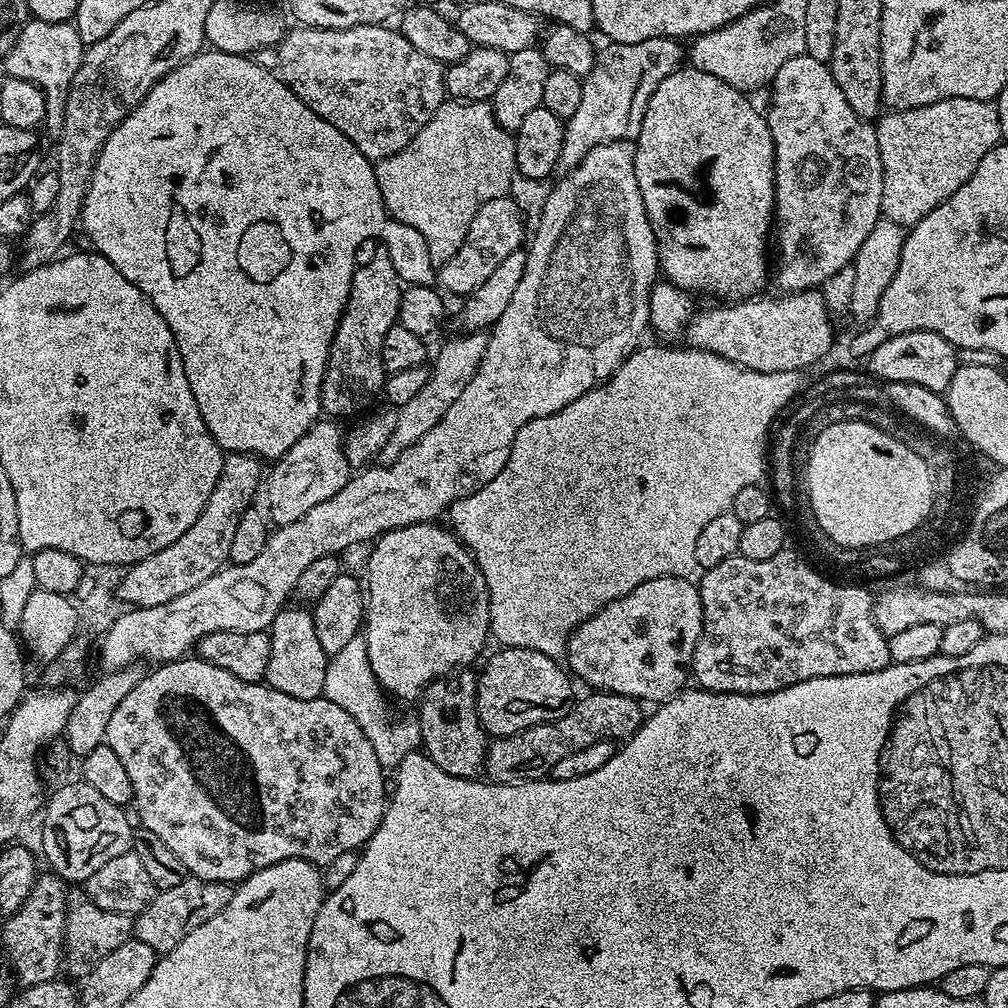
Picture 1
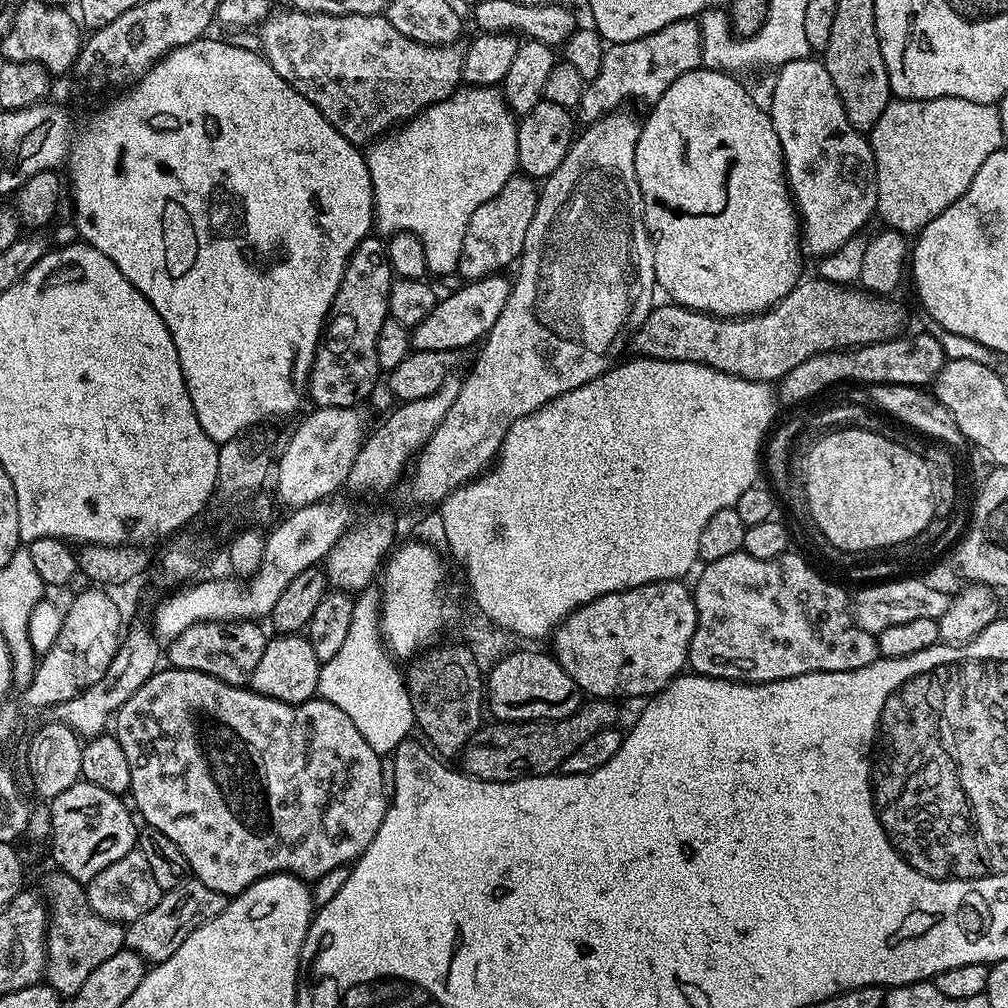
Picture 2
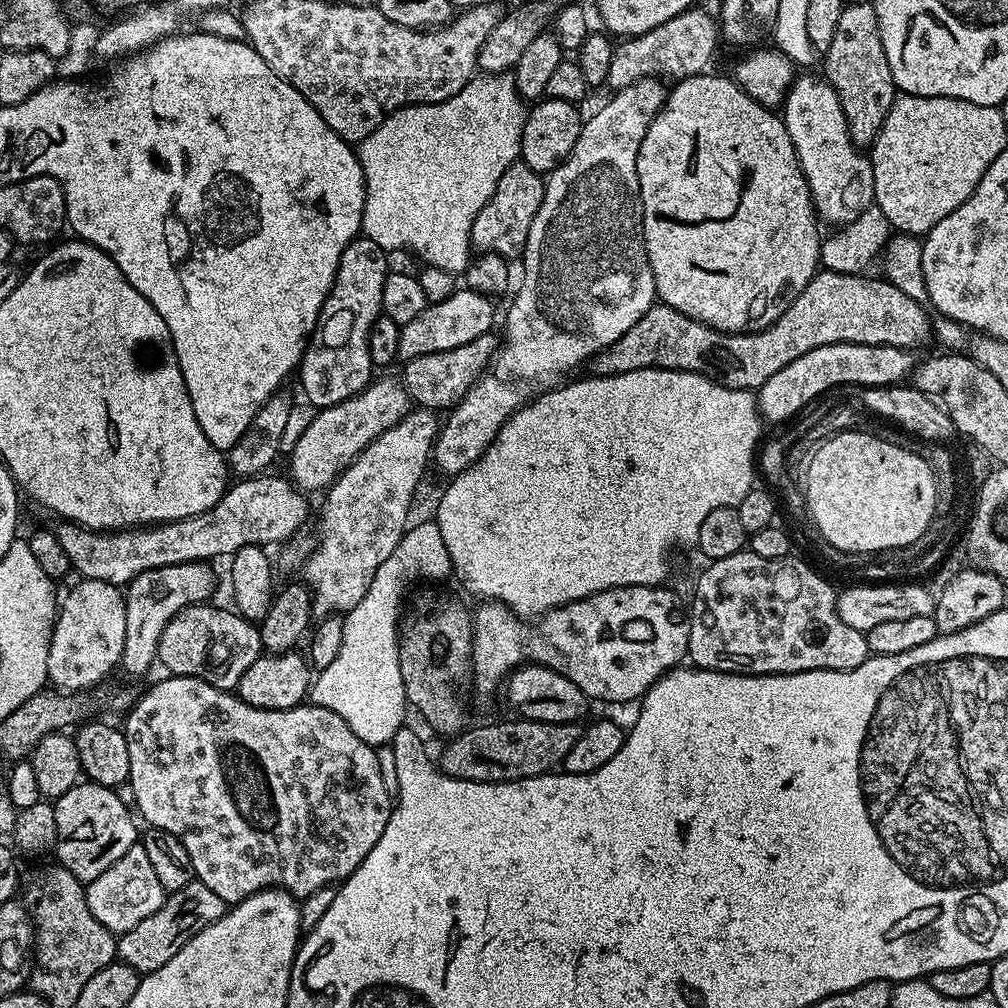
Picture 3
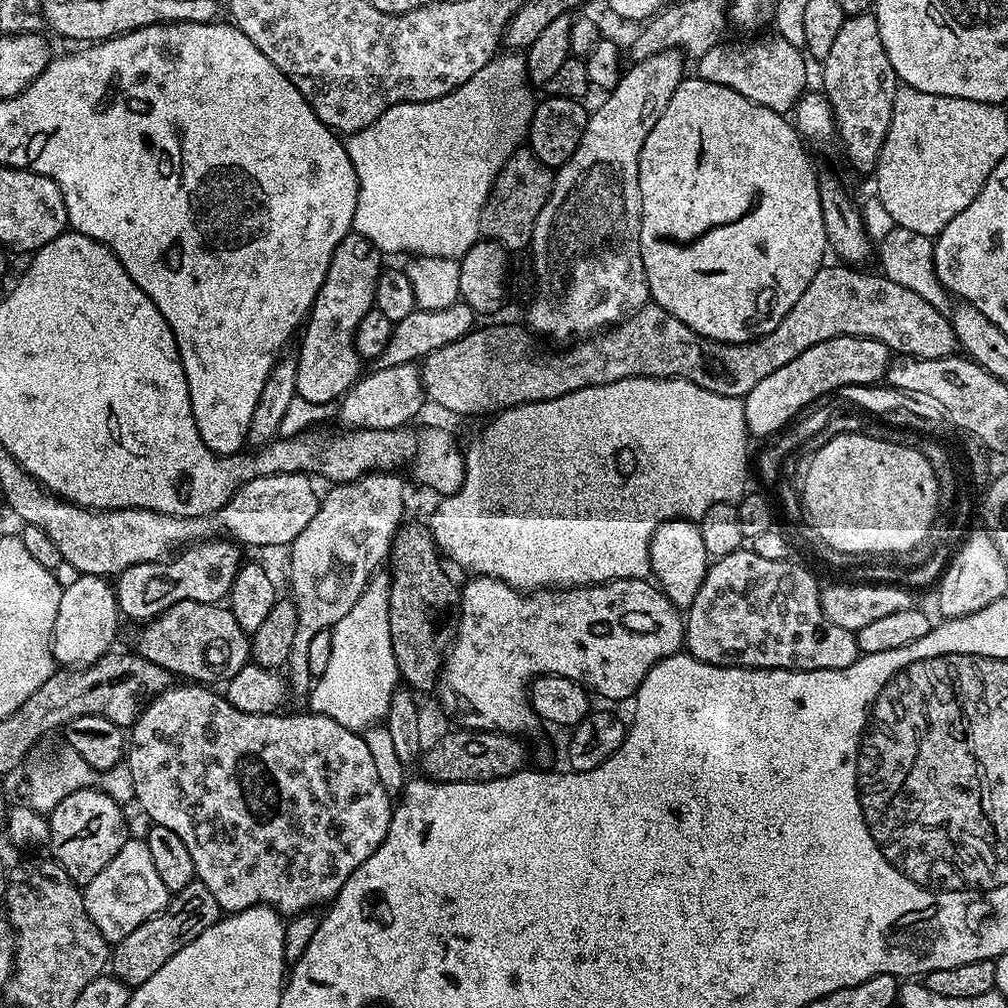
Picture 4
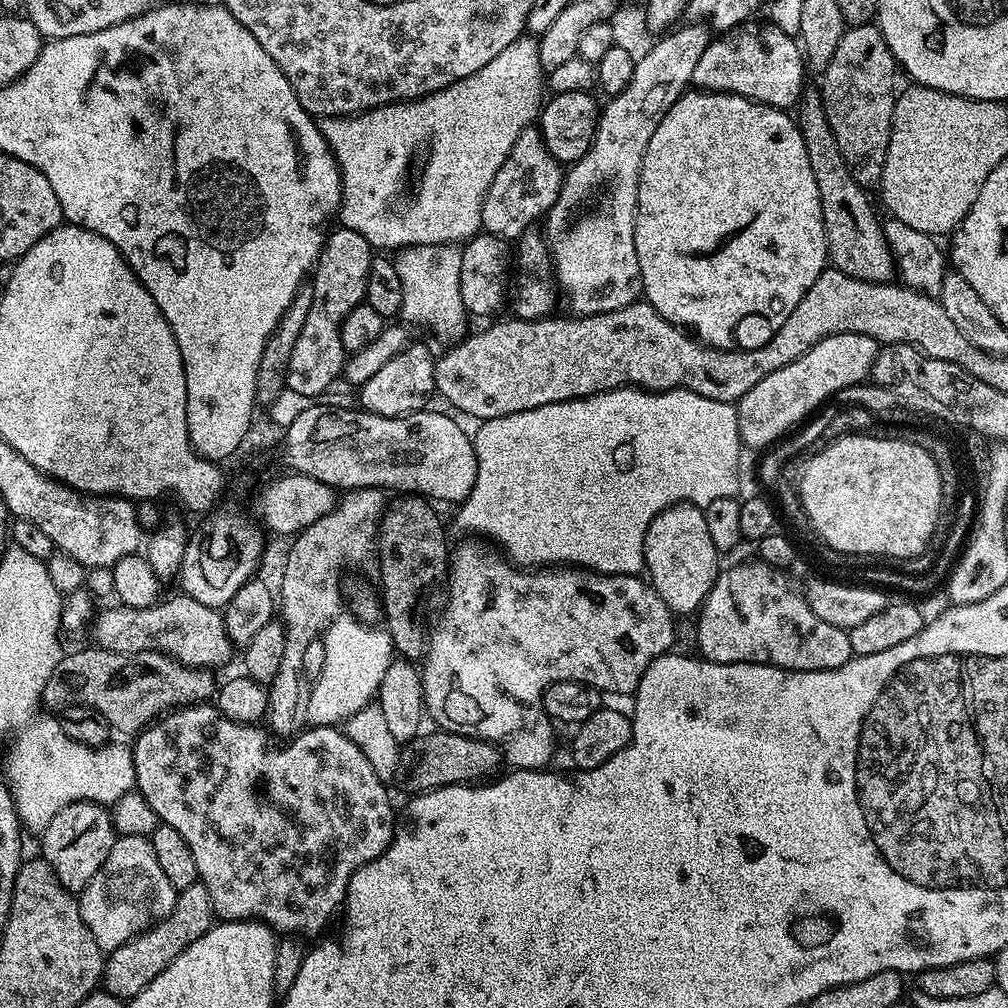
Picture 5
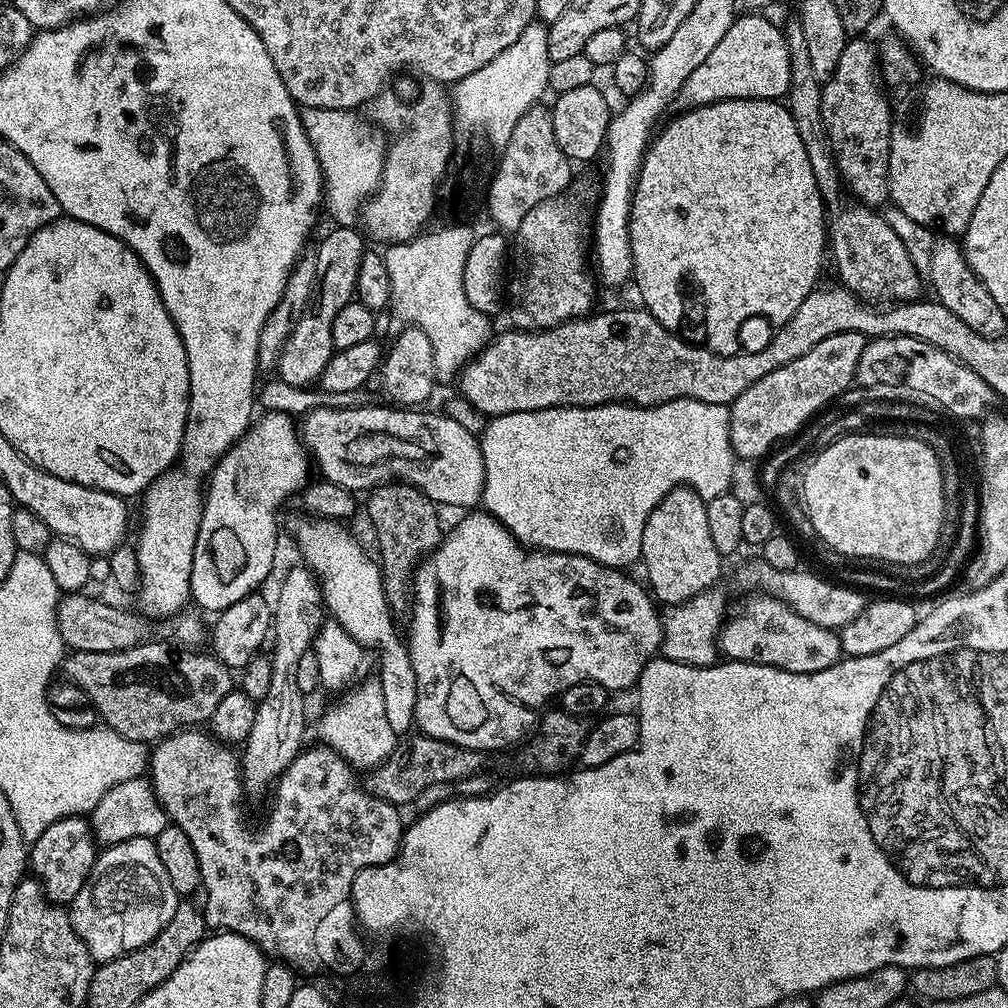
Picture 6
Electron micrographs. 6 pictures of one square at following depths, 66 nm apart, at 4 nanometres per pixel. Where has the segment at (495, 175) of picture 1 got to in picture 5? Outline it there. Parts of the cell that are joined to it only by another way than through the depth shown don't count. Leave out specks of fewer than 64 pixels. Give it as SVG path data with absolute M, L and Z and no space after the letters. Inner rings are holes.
M525 34L510 42L502 54L490 58L482 70L474 70L470 78L459 80L430 96L382 104L355 116L323 117L319 121L320 132L334 154L336 165L340 167L340 180L344 184L339 223L362 234L362 238L366 238L366 242L370 242L376 250L413 248L415 244L459 245L479 233L486 190L490 190L494 174L502 170L502 162L506 162L514 142L518 142L518 134L533 127L546 96L546 73L538 58L539 45L535 35ZM423 144L428 144L428 161L420 172L416 193L412 200L400 205L400 195L404 192L404 179L408 176L412 155Z

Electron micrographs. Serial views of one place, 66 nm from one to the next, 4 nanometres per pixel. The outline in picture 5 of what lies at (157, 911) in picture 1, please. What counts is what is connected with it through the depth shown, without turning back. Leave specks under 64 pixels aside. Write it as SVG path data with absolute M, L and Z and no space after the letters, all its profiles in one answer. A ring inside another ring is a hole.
M197 882L189 888L179 889L168 916L155 921L151 928L145 928L130 942L107 953L102 977L103 991L121 998L138 995L150 986L150 982L154 982L154 978L158 978L158 974L162 974L162 970L166 970L166 966L170 966L170 962L174 962L174 958L178 958L178 954L182 954L182 950L186 950L186 946L209 932L213 923L214 913L206 886Z

